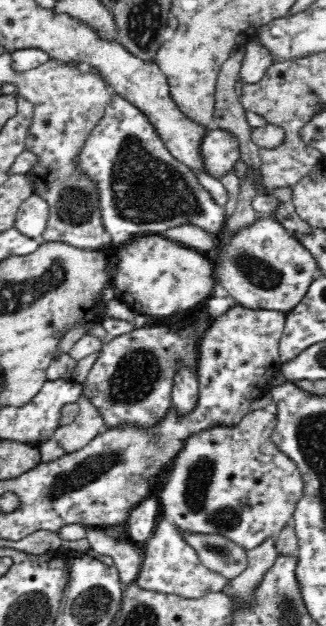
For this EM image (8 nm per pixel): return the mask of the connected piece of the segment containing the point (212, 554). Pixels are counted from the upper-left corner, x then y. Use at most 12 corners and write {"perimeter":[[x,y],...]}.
{"perimeter":[[184,533],[201,563],[228,579],[246,552],[218,534]]}

